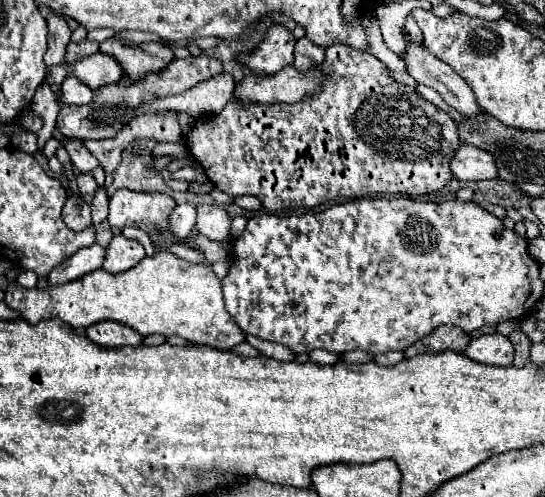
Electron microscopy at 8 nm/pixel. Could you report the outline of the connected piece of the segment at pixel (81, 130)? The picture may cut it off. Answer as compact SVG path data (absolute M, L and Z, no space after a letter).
M205 54L201 56L189 56L185 60L173 60L169 66L165 66L159 72L151 72L145 78L133 82L133 80L121 80L117 84L101 86L95 90L95 96L85 106L63 106L57 116L57 126L61 128L63 136L67 138L79 138L79 140L105 140L115 138L129 122L137 116L137 108L143 104L149 104L153 100L161 100L173 94L181 94L195 84L213 78L221 72L221 62L215 58L209 58Z

